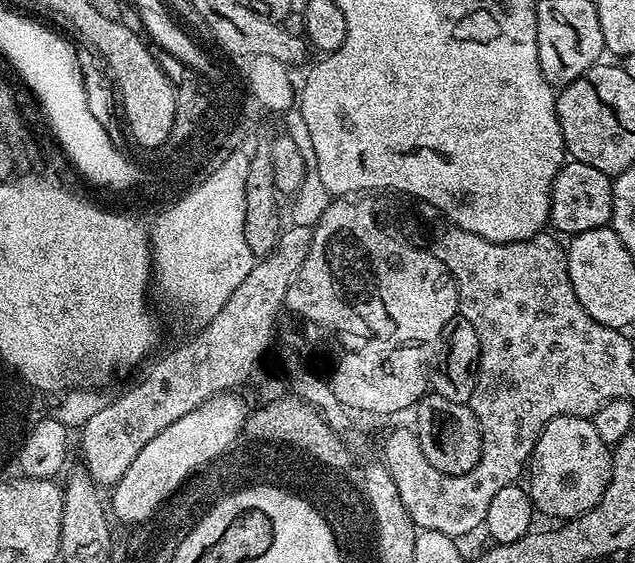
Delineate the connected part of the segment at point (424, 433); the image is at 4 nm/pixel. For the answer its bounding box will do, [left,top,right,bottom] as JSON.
[416,393,482,475]

